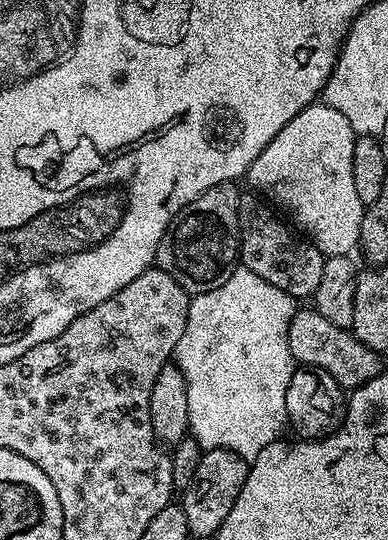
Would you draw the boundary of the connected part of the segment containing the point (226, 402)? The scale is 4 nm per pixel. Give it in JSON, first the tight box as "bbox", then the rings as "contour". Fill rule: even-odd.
{"bbox":[172,266,296,462],"contour":[[[238,266],[216,290],[195,292],[190,297],[188,322],[172,357],[184,374],[188,386],[189,435],[203,450],[223,448],[253,462],[287,427],[286,395],[292,382],[296,361],[288,346],[288,326],[296,311],[295,297],[264,282],[260,274]]]}

